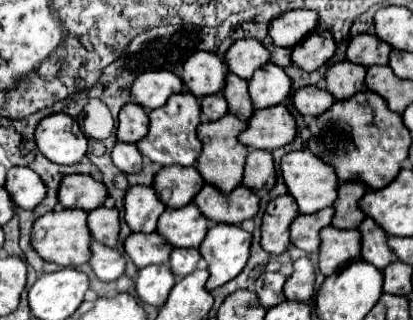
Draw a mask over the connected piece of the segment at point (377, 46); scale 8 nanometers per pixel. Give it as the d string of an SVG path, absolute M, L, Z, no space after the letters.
M371 33L355 35L347 47L347 59L387 59L387 61L353 61L361 63L363 67L371 67L375 63L389 63L389 53L391 45Z

